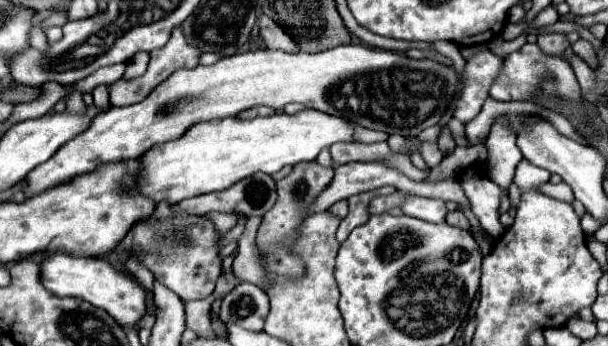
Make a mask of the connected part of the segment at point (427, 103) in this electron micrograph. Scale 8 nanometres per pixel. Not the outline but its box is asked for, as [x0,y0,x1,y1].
[24,44,462,198]

